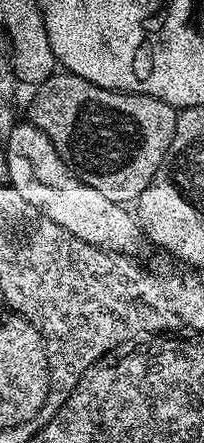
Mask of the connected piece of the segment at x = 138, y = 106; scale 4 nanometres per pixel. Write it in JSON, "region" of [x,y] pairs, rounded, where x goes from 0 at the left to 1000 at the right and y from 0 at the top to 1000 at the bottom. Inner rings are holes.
{"region":[[[328,158],[221,181],[172,208],[152,278],[181,280],[225,312],[245,312],[319,375],[402,411],[422,411],[422,420],[461,420],[461,429],[539,447],[539,456],[627,465],[672,451],[696,429],[735,420],[735,402],[755,402],[775,375],[794,375],[794,357],[814,357],[814,339],[853,312],[868,246],[750,217],[701,217],[672,208],[564,208],[461,185],[422,185],[422,176]]]}

